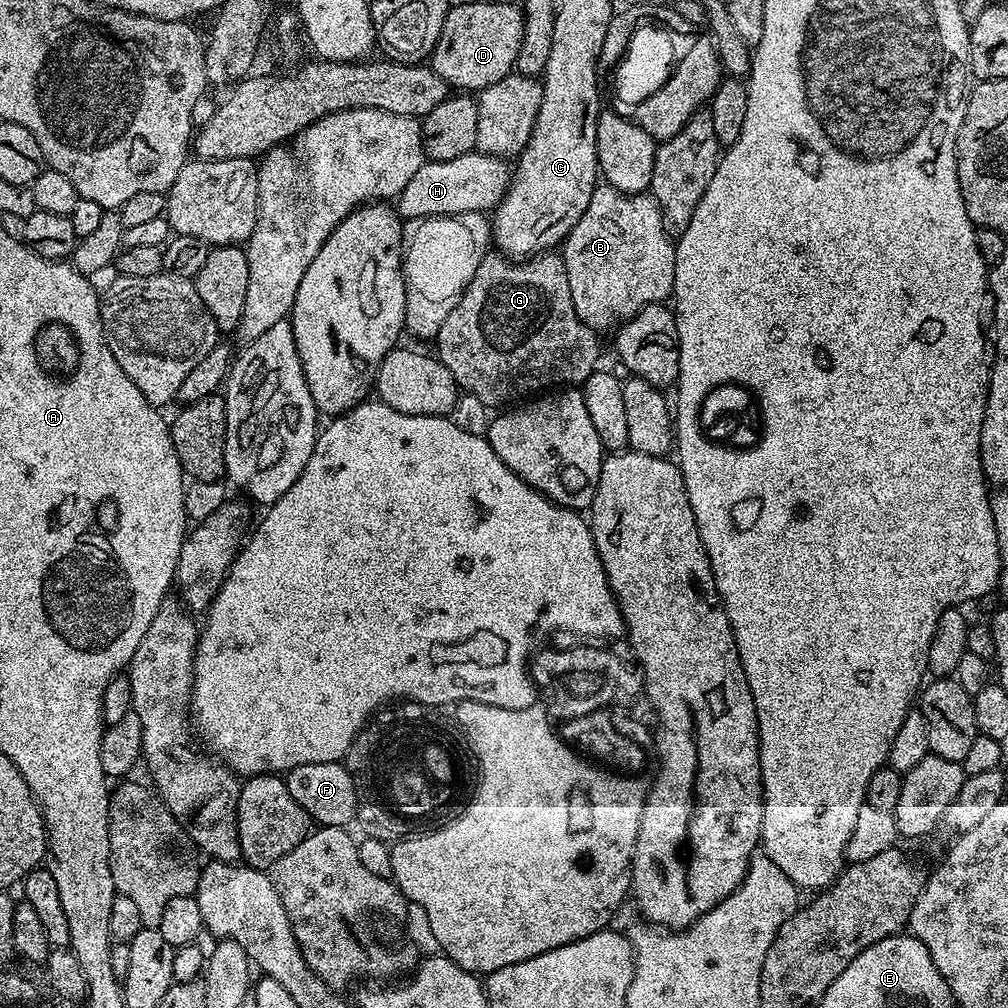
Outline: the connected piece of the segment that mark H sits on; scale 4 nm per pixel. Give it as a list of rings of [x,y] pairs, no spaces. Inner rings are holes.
[[[475,150],[462,154],[462,158],[426,162],[395,197],[394,207],[404,220],[423,220],[426,216],[461,216],[467,212],[491,213],[508,193],[508,183],[512,180],[509,165],[507,168],[504,164],[507,163],[499,156],[487,156]]]

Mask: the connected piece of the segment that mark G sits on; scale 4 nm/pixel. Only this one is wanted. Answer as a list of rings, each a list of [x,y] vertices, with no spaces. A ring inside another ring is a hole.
[[[492,250],[489,251],[488,255],[482,258],[478,270],[474,270],[474,278],[470,278],[470,286],[466,286],[462,298],[458,298],[458,306],[454,306],[454,310],[450,310],[446,322],[442,322],[442,330],[438,330],[434,341],[434,347],[436,347],[434,352],[438,359],[445,364],[446,369],[450,370],[450,374],[453,375],[459,387],[463,389],[467,395],[479,398],[482,403],[489,406],[495,406],[495,404],[508,406],[513,402],[519,401],[521,398],[527,397],[529,394],[536,394],[541,390],[551,389],[553,386],[583,385],[584,380],[590,378],[590,374],[597,371],[599,365],[596,363],[600,360],[600,344],[596,340],[599,340],[597,333],[593,332],[587,324],[582,323],[574,310],[574,298],[570,298],[570,282],[566,278],[566,266],[564,265],[563,255],[549,250],[534,256],[529,256],[527,260],[517,262],[501,254],[499,251]]]

